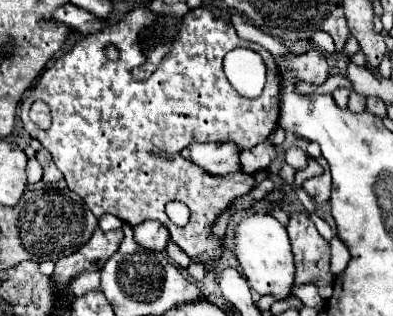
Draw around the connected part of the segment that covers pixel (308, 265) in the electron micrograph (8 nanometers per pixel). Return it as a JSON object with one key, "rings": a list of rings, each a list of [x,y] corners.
{"rings":[[[291,214],[287,232],[291,238],[295,266],[297,266],[295,284],[297,286],[315,284],[323,300],[331,298],[333,274],[329,272],[329,260],[331,260],[329,242],[317,232],[315,224],[303,214]]]}

